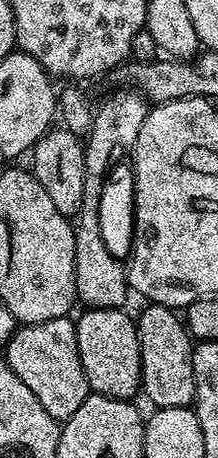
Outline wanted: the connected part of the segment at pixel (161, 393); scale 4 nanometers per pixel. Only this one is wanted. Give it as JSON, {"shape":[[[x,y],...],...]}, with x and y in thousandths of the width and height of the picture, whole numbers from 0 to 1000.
{"shape":[[[693,662],[656,668],[642,692],[619,694],[633,723],[633,758],[651,775],[651,819],[642,836],[656,865],[702,876],[716,893],[761,889],[867,891],[899,871],[899,830],[890,828],[890,793],[881,766],[885,738],[858,707],[817,694],[812,677],[771,675],[757,666]]]}

